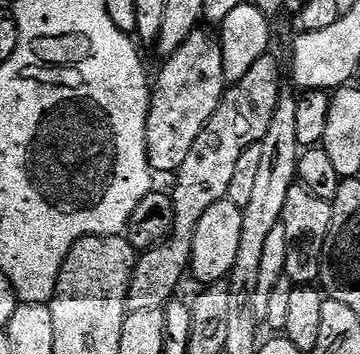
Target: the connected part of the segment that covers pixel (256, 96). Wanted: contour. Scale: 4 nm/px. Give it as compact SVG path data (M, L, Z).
M269 54L258 58L258 62L250 66L246 78L235 81L225 91L218 110L214 110L214 118L206 122L186 162L182 162L179 172L175 173L176 185L170 188L173 202L172 231L159 244L137 255L134 274L130 278L128 312L164 308L177 295L175 292L179 290L184 275L189 275L194 230L198 230L198 221L202 214L206 214L206 210L210 210L210 206L214 206L214 202L227 197L234 166L238 158L242 158L242 150L260 143L270 127L282 85L280 64L274 56Z

